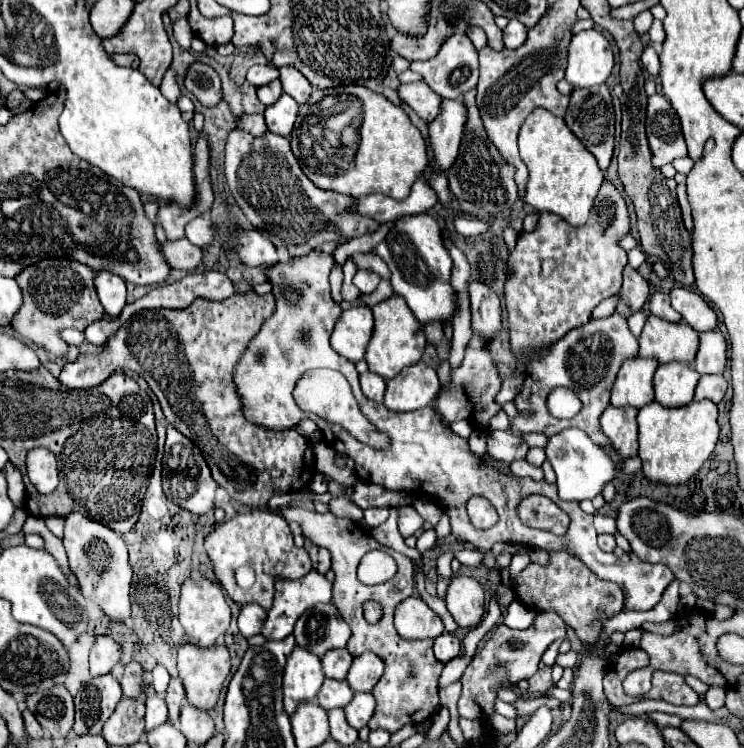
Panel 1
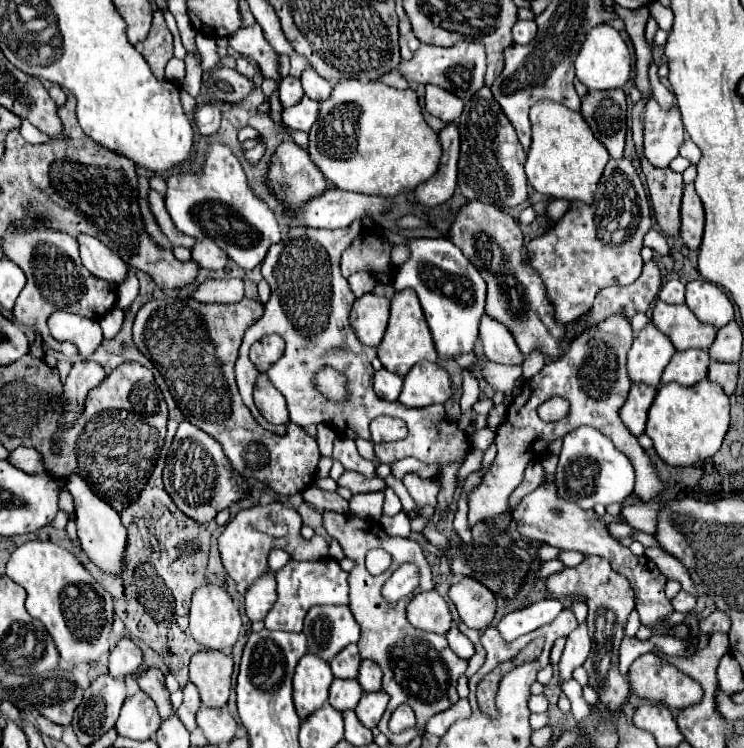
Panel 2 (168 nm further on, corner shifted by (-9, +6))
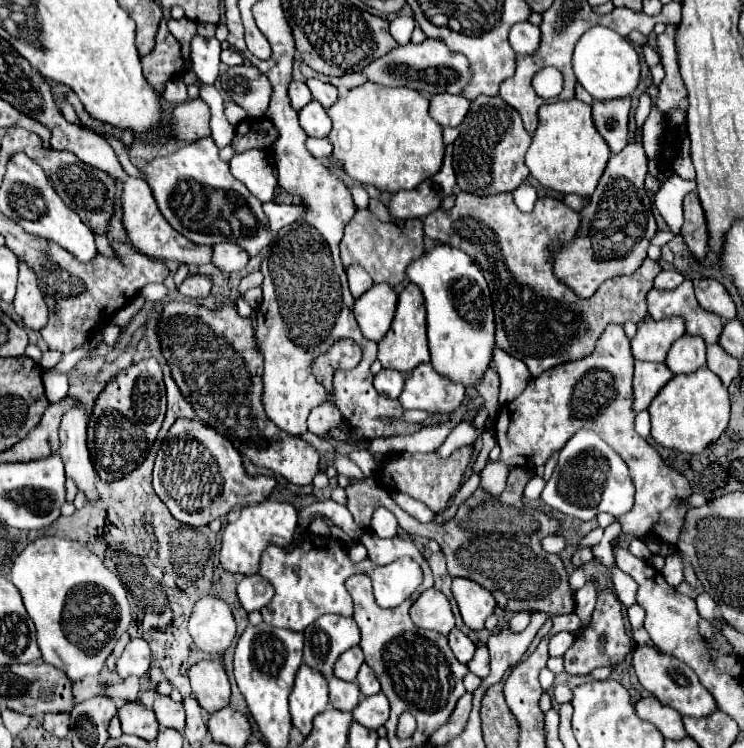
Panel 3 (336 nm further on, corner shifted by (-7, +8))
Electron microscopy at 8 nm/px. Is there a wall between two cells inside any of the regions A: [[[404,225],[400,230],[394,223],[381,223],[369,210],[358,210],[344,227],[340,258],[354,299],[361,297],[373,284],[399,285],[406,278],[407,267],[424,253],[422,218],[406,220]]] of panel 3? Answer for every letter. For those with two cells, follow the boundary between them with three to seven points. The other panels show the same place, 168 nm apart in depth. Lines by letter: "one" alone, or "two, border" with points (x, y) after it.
A: two, border (346, 270), (352, 265), (360, 266), (374, 283)

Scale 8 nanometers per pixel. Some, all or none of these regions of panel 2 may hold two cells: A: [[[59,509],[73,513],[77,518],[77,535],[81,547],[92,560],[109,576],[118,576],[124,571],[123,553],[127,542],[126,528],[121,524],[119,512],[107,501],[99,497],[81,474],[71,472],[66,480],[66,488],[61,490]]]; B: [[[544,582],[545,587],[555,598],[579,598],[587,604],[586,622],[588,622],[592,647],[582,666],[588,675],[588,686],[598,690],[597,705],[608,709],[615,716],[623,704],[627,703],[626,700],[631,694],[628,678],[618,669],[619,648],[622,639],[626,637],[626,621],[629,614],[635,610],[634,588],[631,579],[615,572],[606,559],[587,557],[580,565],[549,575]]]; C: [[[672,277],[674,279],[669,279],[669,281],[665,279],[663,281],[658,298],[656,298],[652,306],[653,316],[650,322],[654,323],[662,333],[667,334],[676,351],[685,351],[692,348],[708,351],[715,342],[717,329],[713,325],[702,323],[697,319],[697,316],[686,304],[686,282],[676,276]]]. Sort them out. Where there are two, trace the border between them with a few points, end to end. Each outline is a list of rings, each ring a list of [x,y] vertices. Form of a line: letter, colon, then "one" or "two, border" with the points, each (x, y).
A: two, border (67, 488), (73, 499), (75, 514)
B: one
C: two, border (657, 298), (669, 303), (685, 303)

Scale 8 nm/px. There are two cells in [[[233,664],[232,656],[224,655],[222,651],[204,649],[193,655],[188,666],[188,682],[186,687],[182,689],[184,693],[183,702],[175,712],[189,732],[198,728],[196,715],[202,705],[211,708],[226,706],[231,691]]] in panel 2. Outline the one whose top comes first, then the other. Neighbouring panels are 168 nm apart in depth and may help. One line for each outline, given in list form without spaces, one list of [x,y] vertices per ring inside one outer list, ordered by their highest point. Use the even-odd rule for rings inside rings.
[[[202,650],[193,655],[188,666],[188,682],[197,687],[202,705],[211,708],[226,706],[231,691],[232,656],[222,651]]]
[[[187,682],[186,687],[182,691],[184,693],[183,702],[181,702],[175,714],[179,717],[181,723],[185,725],[186,729],[192,732],[198,728],[196,715],[202,706],[202,701],[197,687],[193,683]]]

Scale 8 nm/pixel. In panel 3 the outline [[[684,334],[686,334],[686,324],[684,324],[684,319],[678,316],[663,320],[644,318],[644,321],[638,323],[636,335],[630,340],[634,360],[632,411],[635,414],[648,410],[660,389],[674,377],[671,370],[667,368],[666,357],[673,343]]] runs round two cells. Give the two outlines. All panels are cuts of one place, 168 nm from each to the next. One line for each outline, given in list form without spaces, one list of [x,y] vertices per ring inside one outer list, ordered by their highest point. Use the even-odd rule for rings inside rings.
[[[681,317],[655,320],[644,318],[638,323],[636,335],[630,340],[634,361],[650,363],[666,362],[673,343],[686,334],[686,324]]]
[[[634,361],[632,411],[636,414],[648,410],[657,393],[672,377],[674,375],[667,368],[666,362]]]

